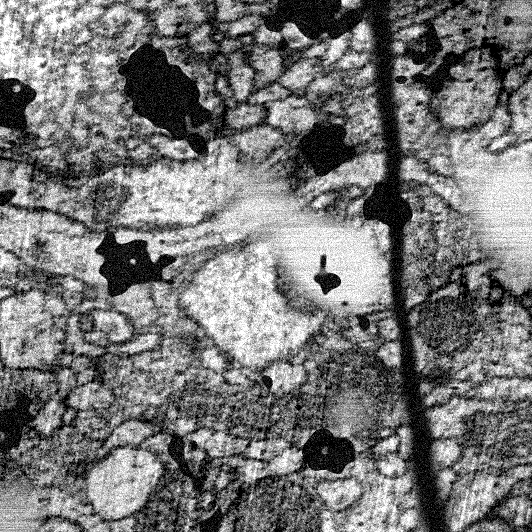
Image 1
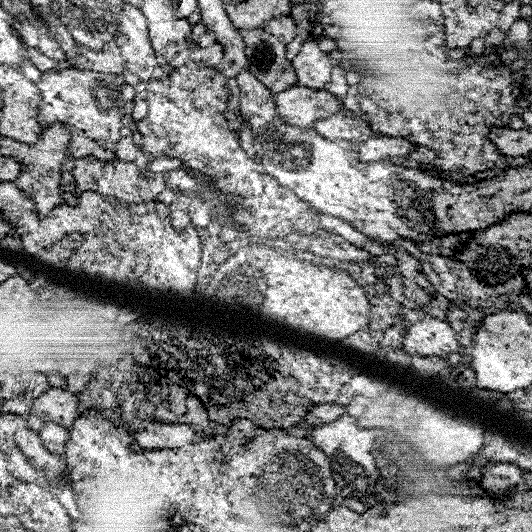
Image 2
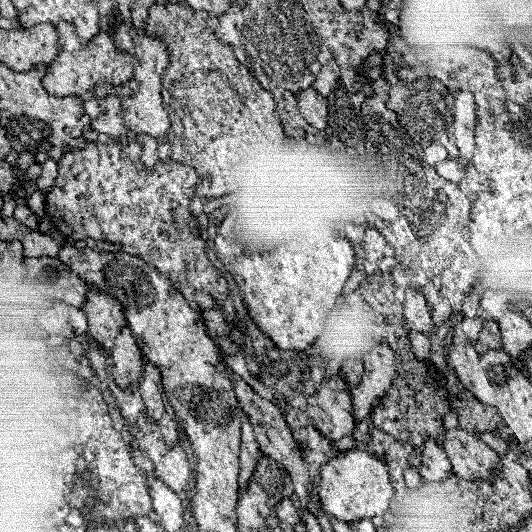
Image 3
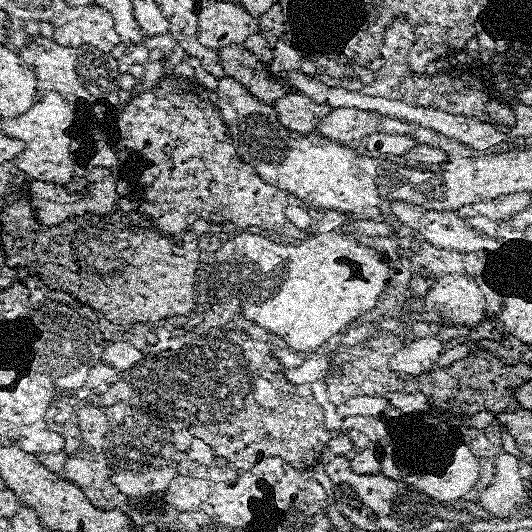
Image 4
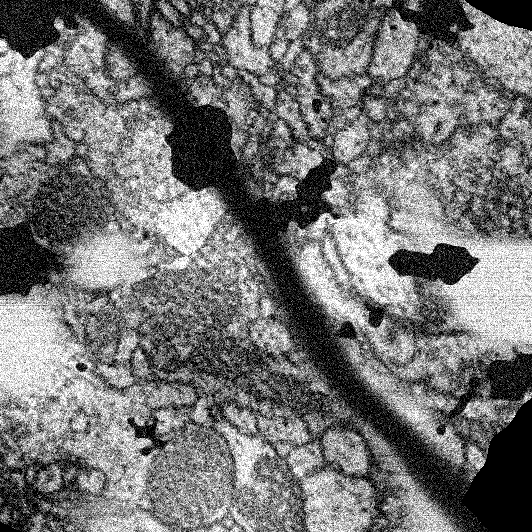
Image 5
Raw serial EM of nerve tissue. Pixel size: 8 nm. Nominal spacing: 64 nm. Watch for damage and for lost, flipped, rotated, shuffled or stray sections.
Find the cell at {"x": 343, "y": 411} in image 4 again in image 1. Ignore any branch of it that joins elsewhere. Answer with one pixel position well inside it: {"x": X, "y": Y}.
{"x": 130, "y": 434}

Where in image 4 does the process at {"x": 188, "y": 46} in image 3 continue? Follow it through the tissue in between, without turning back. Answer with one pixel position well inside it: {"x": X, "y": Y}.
{"x": 116, "y": 263}

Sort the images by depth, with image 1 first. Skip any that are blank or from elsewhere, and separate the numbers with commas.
1, 5, 2, 3, 4

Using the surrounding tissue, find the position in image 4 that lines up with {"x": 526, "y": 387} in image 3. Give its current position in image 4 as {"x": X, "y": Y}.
{"x": 427, "y": 485}

